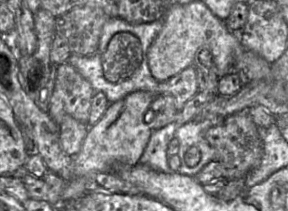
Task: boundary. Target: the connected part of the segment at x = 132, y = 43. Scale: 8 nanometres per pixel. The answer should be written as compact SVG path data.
M111 17L102 27L97 51L90 56L72 53L67 62L91 84L96 92L103 92L110 104L135 91L147 91L156 96L159 81L150 72L147 51L162 26L162 19L131 24L119 17Z

